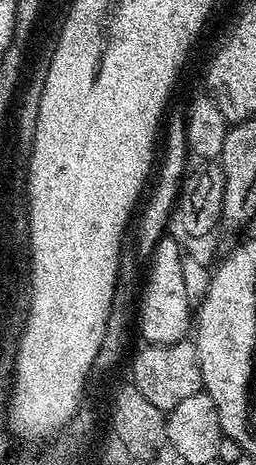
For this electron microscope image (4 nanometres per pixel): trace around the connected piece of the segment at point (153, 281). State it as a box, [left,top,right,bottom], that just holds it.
[139,233,191,344]

